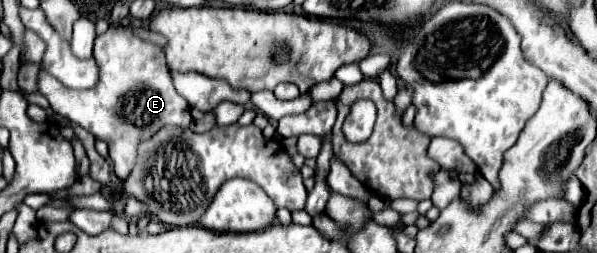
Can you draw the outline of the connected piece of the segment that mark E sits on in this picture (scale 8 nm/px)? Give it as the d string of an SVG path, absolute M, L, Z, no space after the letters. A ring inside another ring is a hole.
M109 28L105 34L97 36L93 58L97 60L97 66L101 70L101 80L95 88L73 92L61 82L53 80L53 76L49 76L47 72L41 72L41 66L37 88L57 114L67 116L69 120L91 132L97 140L107 142L113 172L119 180L125 180L133 170L133 164L137 160L137 144L141 140L147 140L167 124L181 128L187 128L191 124L189 104L177 94L173 86L163 50L153 46L151 42L139 40L129 30Z

